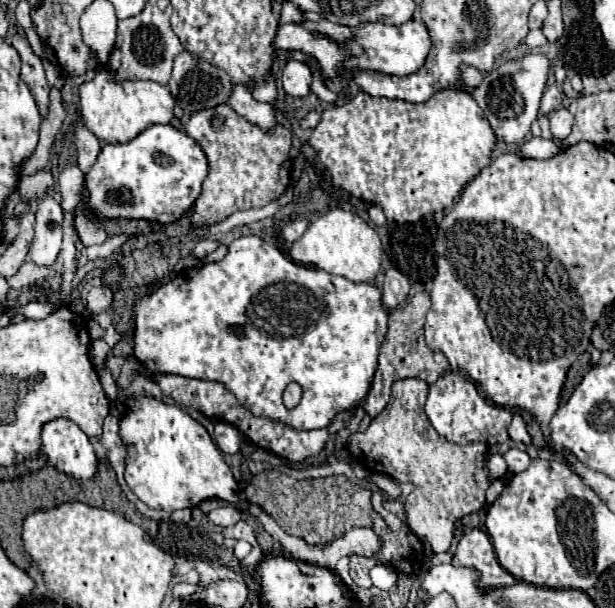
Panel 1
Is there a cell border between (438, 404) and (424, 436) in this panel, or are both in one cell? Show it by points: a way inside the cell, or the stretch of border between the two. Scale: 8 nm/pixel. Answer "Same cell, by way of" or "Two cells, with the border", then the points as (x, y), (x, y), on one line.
Two cells, with the border (429, 385), (429, 393), (424, 405), (424, 411), (433, 425), (434, 431), (437, 431), (438, 435), (455, 444), (463, 445), (482, 442), (490, 449)

